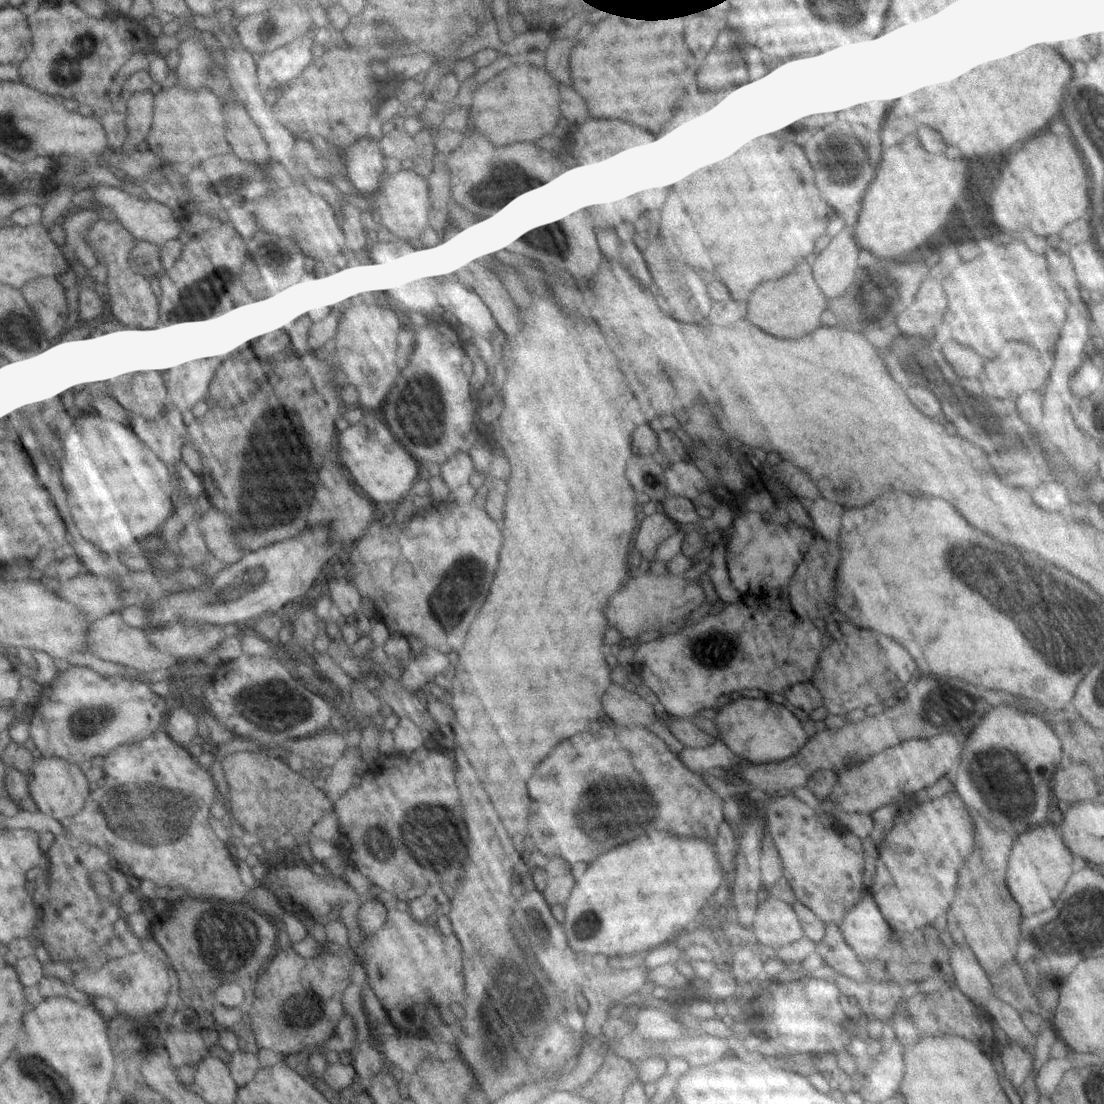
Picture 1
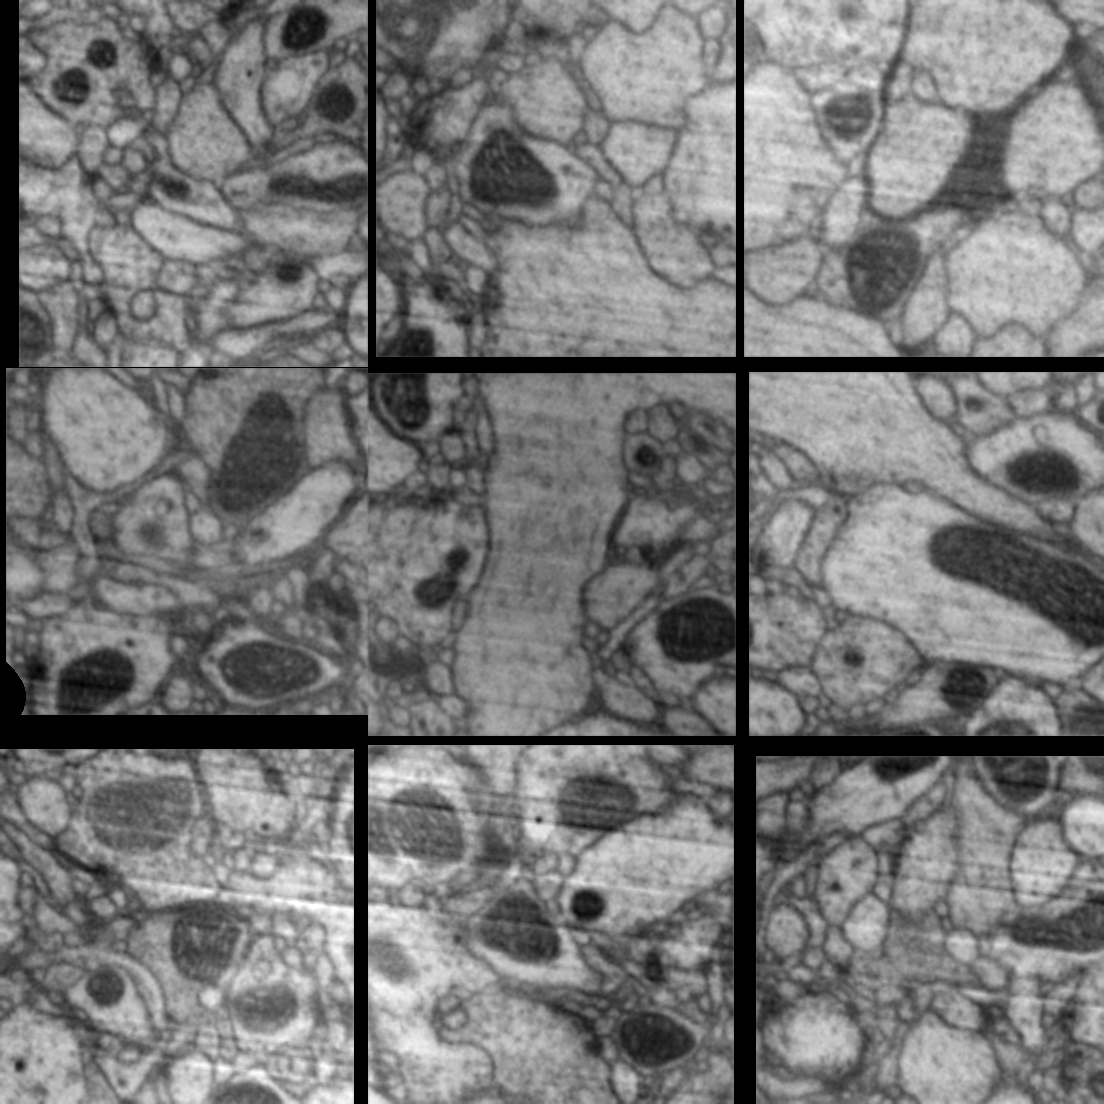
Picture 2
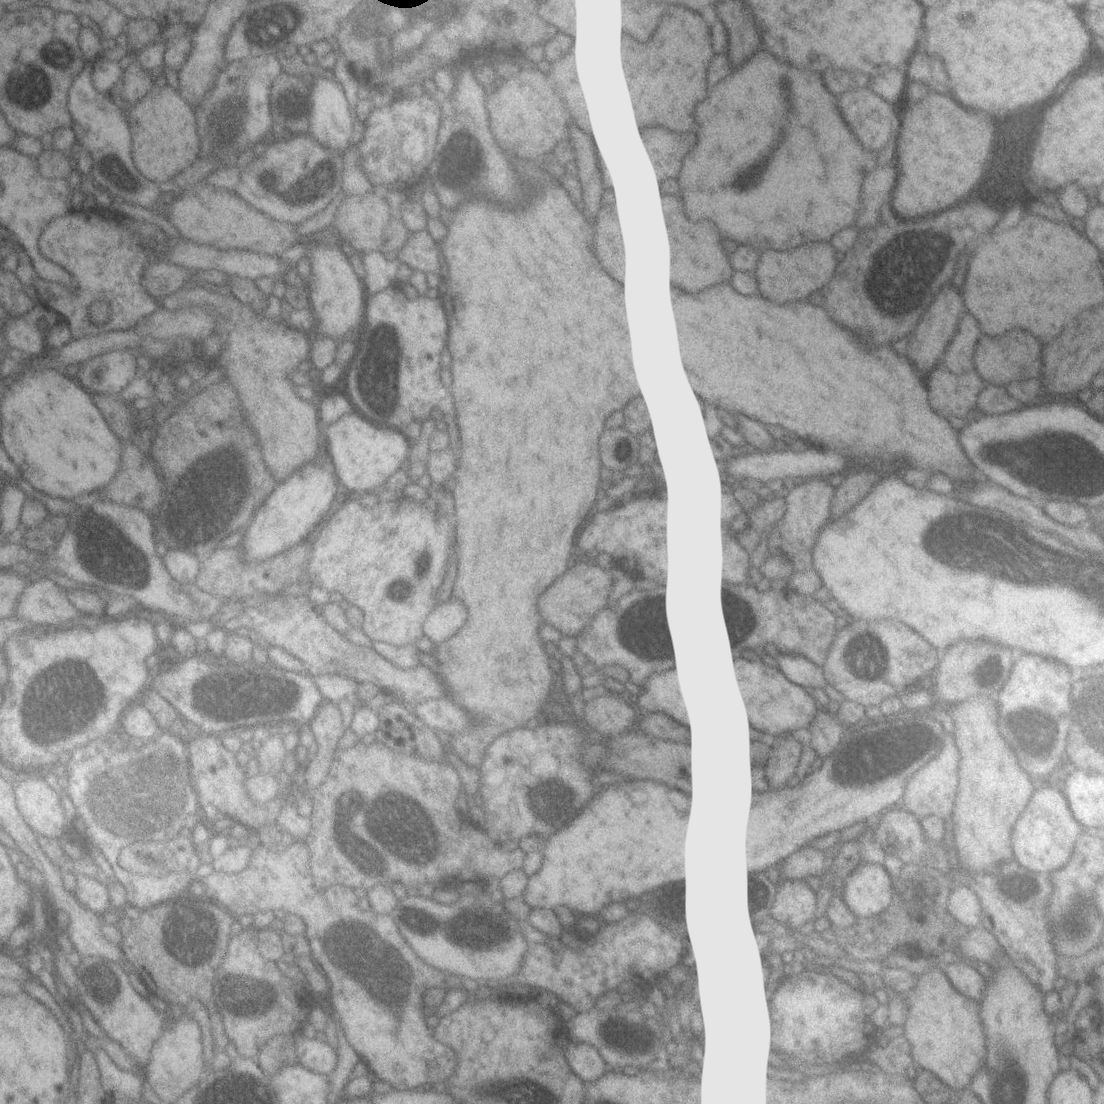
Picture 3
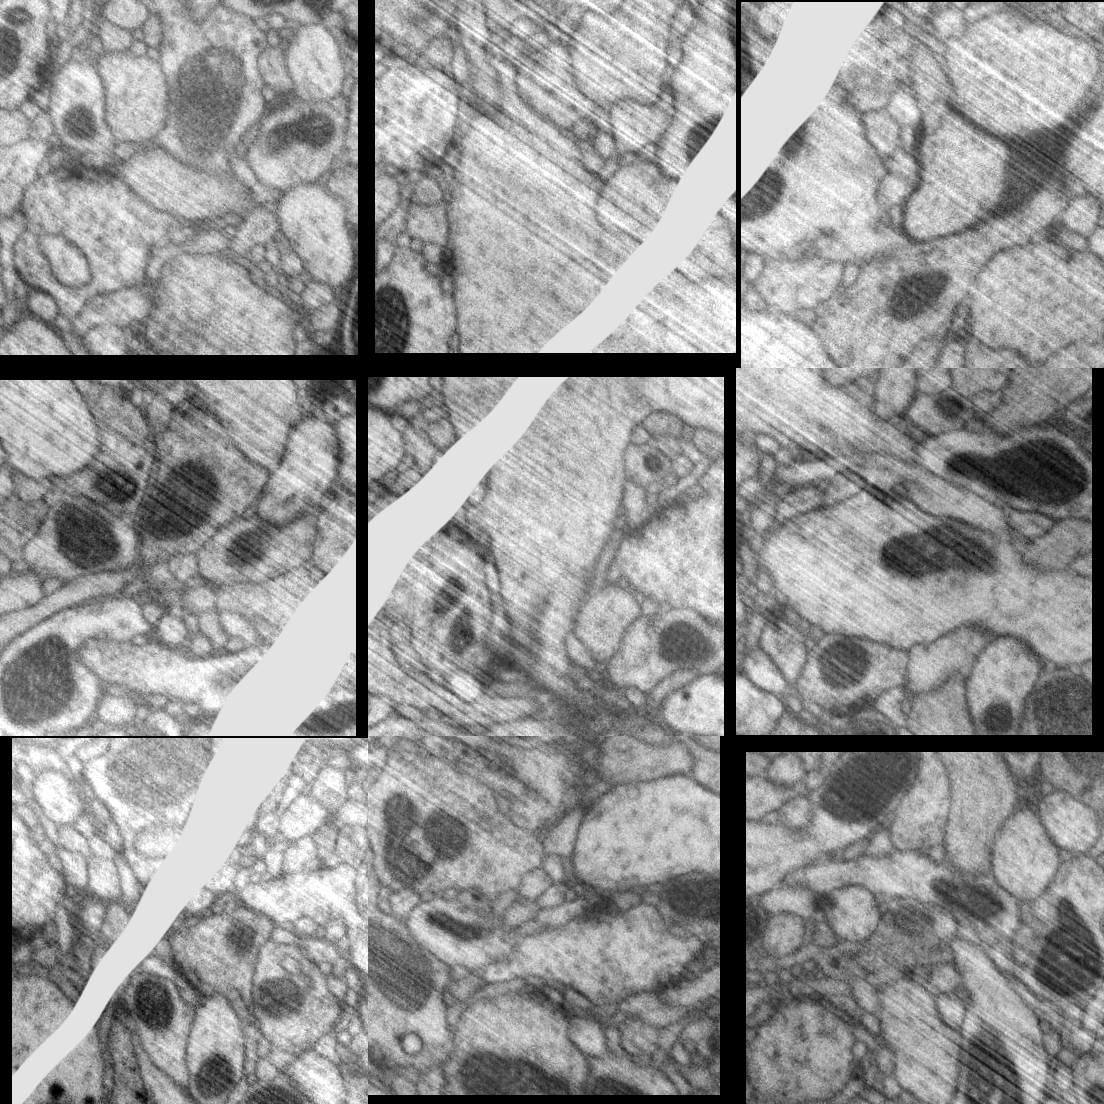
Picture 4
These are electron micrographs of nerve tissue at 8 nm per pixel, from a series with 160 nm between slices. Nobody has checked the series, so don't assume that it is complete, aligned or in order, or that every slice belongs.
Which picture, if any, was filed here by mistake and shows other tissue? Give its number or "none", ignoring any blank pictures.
none

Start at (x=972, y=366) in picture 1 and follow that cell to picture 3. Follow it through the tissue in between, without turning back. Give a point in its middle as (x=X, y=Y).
(x=958, y=359)

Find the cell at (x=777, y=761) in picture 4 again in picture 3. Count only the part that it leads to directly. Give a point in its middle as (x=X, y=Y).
(x=783, y=763)

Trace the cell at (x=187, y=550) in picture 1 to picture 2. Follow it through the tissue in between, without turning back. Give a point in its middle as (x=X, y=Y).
(x=205, y=527)

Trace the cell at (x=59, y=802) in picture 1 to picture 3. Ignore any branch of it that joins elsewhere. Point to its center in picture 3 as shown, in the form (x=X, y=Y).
(x=41, y=806)

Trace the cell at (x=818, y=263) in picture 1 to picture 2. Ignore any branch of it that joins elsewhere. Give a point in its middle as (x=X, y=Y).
(x=842, y=220)

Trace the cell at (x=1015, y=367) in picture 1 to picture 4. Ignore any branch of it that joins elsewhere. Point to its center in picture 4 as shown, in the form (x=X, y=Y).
(x=980, y=368)

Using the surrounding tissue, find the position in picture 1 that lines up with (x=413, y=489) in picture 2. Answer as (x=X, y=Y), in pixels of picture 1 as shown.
(x=418, y=500)

